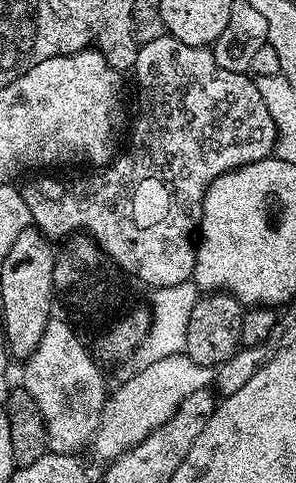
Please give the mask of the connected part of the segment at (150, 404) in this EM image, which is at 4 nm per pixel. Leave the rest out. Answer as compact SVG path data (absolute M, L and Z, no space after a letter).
M182 354L161 357L161 361L139 367L136 372L107 396L95 437L89 444L91 459L95 463L112 463L118 455L124 455L130 447L135 447L145 436L156 431L171 419L189 393L197 393L197 389L208 389L214 384L216 368L194 364L190 357Z

